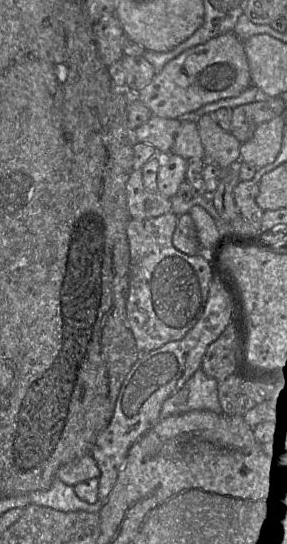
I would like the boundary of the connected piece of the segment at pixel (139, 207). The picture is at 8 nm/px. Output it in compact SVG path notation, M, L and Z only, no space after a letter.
M132 171L130 174L126 184L126 198L128 212L133 220L156 218L171 212L170 198L146 190L141 171Z

